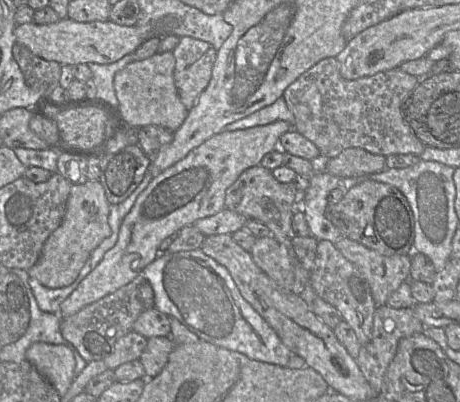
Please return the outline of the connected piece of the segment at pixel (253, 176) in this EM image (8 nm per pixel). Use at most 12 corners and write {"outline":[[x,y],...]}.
{"outline":[[260,165],[227,188],[225,208],[264,224],[289,257],[293,293],[310,271],[292,247],[295,187]]}

